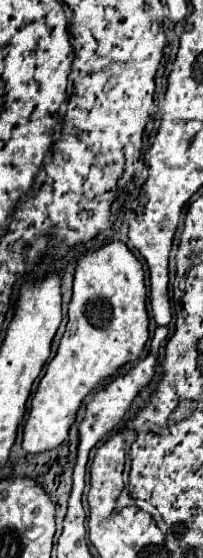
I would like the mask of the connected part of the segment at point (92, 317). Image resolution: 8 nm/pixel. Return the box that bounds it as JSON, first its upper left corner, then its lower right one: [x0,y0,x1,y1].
[23,241,149,453]

